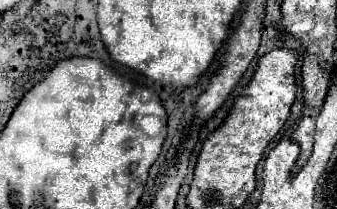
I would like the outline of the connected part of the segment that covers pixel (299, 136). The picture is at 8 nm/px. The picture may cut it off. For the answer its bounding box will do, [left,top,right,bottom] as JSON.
[292,118,316,174]

